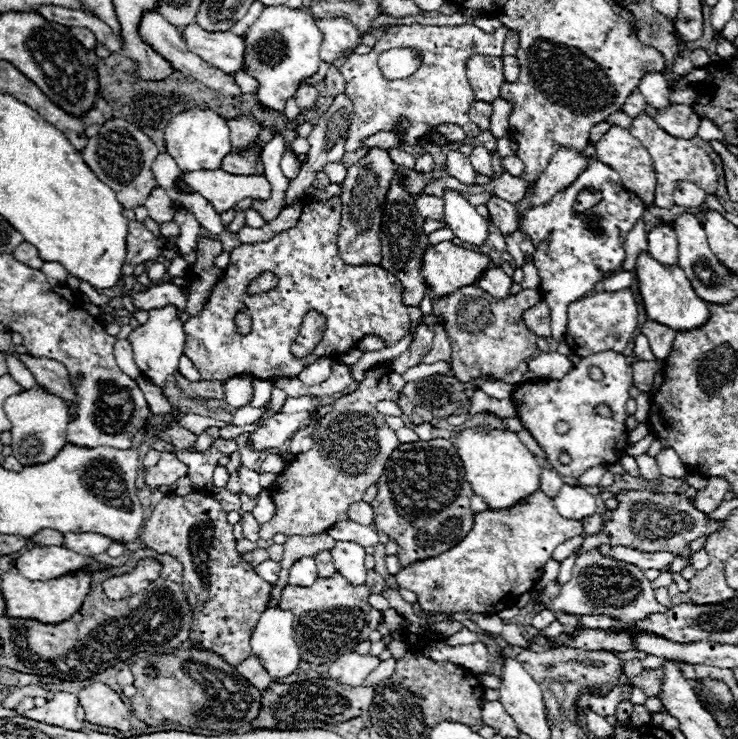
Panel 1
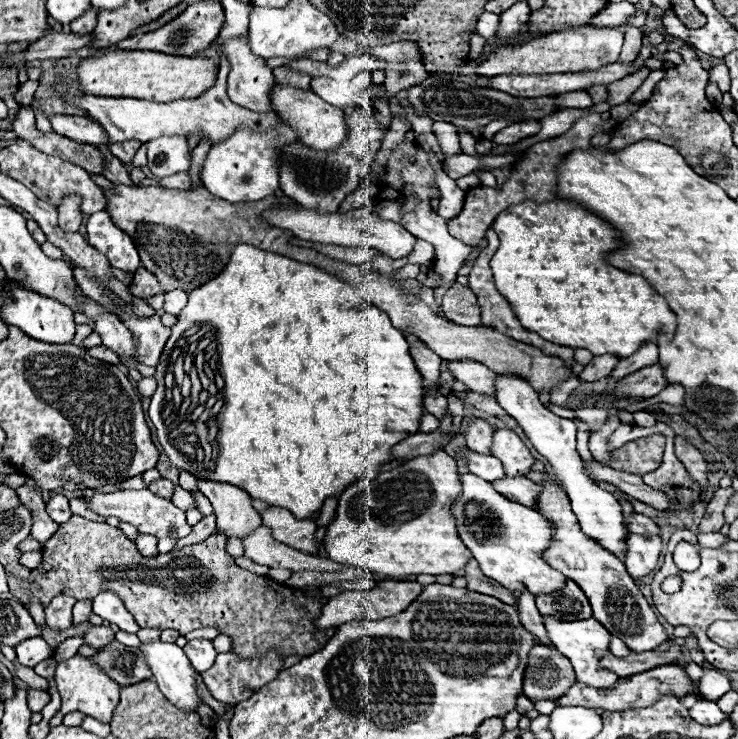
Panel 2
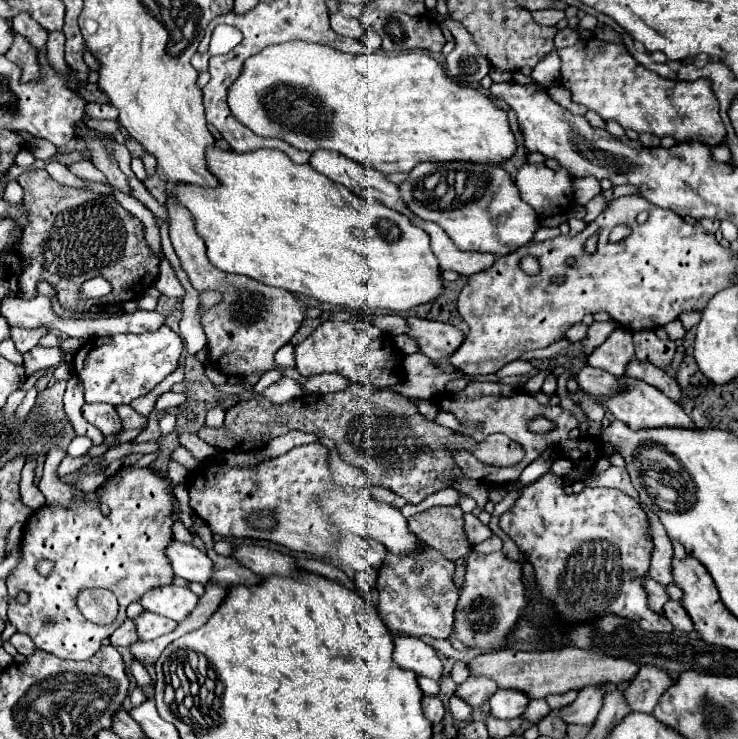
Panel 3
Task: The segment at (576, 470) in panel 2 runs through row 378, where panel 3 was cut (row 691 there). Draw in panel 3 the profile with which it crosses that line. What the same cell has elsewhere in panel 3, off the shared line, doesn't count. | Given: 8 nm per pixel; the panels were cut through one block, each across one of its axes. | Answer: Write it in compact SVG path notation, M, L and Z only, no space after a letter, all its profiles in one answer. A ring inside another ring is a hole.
M500 688L490 696L490 712L500 720L510 720L516 716L522 716L530 698L524 696L524 692L508 692L506 688Z

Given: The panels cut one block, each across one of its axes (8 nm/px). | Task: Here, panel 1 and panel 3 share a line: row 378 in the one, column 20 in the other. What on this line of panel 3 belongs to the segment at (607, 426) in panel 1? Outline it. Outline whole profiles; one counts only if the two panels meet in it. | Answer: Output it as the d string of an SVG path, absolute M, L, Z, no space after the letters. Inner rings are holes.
M124 464L118 482L106 478L104 484L96 490L100 494L98 500L72 500L70 504L44 504L36 510L24 524L22 534L22 560L18 566L6 576L8 588L8 622L12 622L18 632L28 634L36 648L54 654L66 660L88 660L102 646L104 638L110 638L112 632L126 620L126 608L132 602L138 602L144 592L160 586L168 586L174 582L174 572L170 560L166 556L166 546L172 542L172 524L174 524L174 484L162 478L152 466L128 466ZM52 560L54 568L48 576L38 574L36 562ZM84 588L106 588L112 590L120 602L118 618L108 626L98 626L92 622L84 622L80 618L80 610L76 608L76 596ZM20 592L28 594L28 602L20 604L16 596Z

